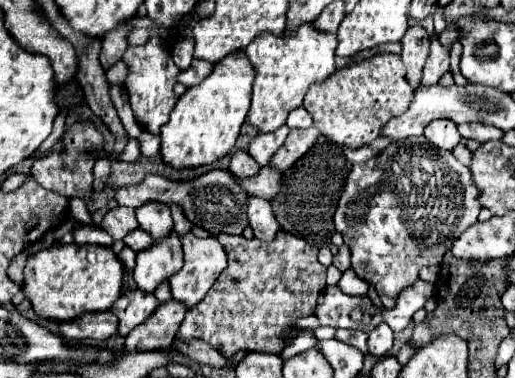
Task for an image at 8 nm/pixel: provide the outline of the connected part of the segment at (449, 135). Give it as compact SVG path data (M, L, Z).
M435 120L425 128L425 136L431 144L443 148L443 150L453 150L461 142L461 134L457 132L455 122L447 120Z

